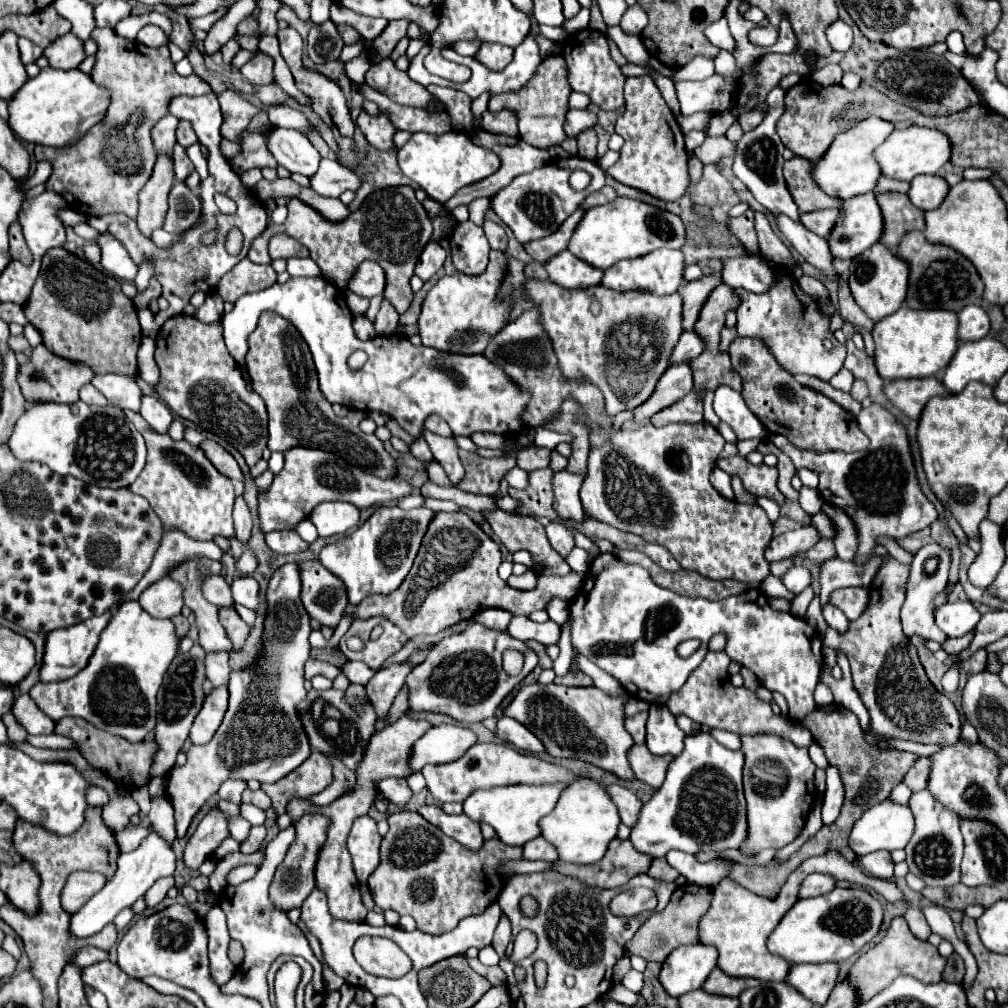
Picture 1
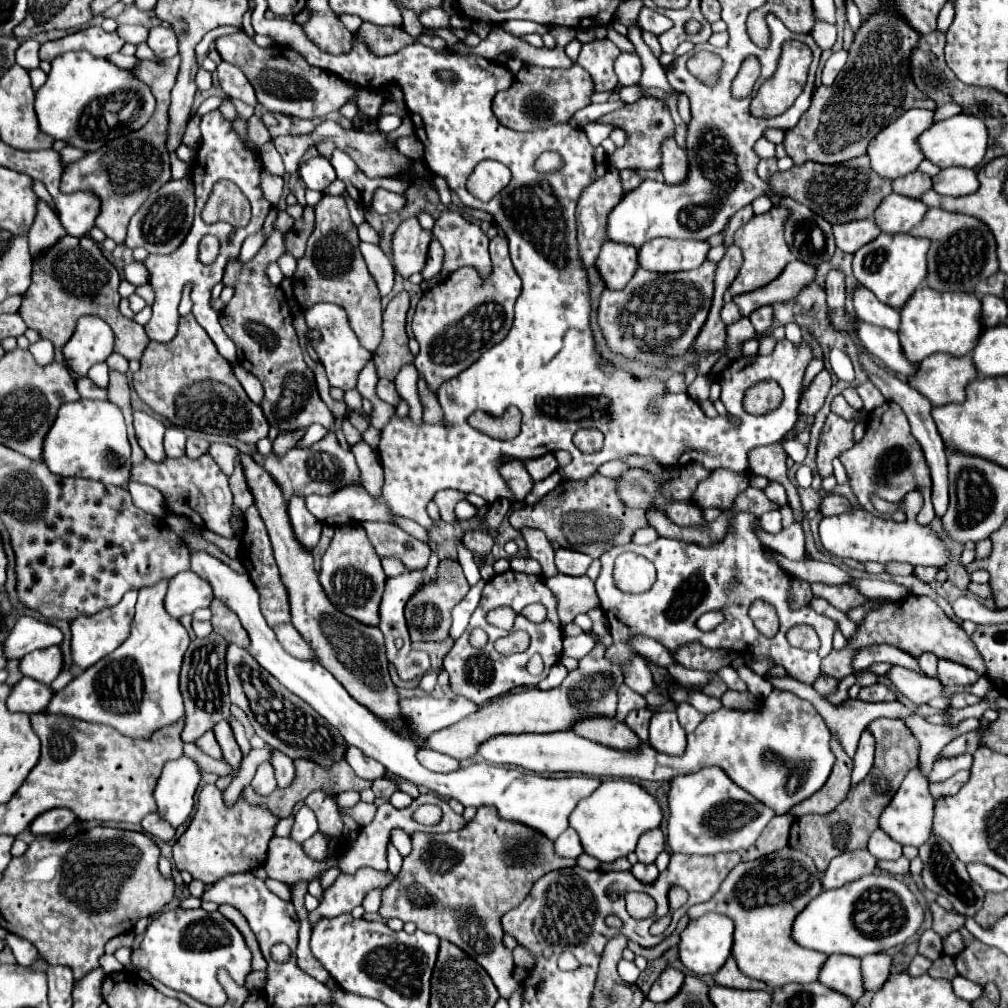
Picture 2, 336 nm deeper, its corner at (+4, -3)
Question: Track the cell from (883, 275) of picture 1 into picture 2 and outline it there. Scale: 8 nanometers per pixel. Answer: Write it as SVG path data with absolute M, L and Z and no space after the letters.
M881 233L877 239L855 251L853 273L863 287L875 293L879 301L883 301L889 307L901 309L927 275L929 245L929 239L913 237L909 233Z

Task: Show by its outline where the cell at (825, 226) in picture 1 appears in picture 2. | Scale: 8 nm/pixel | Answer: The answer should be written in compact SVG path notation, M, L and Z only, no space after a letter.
M861 219L855 223L845 223L845 225L833 227L835 243L845 253L855 253L857 249L861 249L863 245L873 241L879 233L881 233L881 229L875 225L873 219Z

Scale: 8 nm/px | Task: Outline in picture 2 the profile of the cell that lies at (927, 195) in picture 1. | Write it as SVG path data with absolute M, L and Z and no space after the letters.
M947 167L933 177L933 189L939 195L951 195L951 197L963 197L975 193L979 189L977 171L967 167Z

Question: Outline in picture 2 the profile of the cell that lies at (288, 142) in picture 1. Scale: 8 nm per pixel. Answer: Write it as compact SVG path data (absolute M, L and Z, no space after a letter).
M315 157L307 163L303 163L299 173L301 173L301 179L305 181L307 189L315 189L315 191L325 191L337 179L335 169L331 167L331 163L325 157Z

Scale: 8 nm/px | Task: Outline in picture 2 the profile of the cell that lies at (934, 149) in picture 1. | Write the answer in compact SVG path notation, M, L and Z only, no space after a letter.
M959 113L955 117L937 121L931 129L927 129L921 137L919 137L919 145L923 147L923 153L929 161L937 163L941 169L945 167L971 167L975 169L987 151L987 139L989 139L989 129L983 123L981 117L977 115L969 115L969 113Z

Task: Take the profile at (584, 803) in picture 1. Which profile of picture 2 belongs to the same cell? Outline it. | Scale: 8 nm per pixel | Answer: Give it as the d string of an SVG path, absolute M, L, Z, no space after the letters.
M609 779L603 781L595 793L579 801L575 811L571 813L569 825L579 833L579 839L587 855L611 863L635 851L639 837L651 829L657 829L661 821L663 811L657 799L651 793L647 793L645 787L629 779Z

